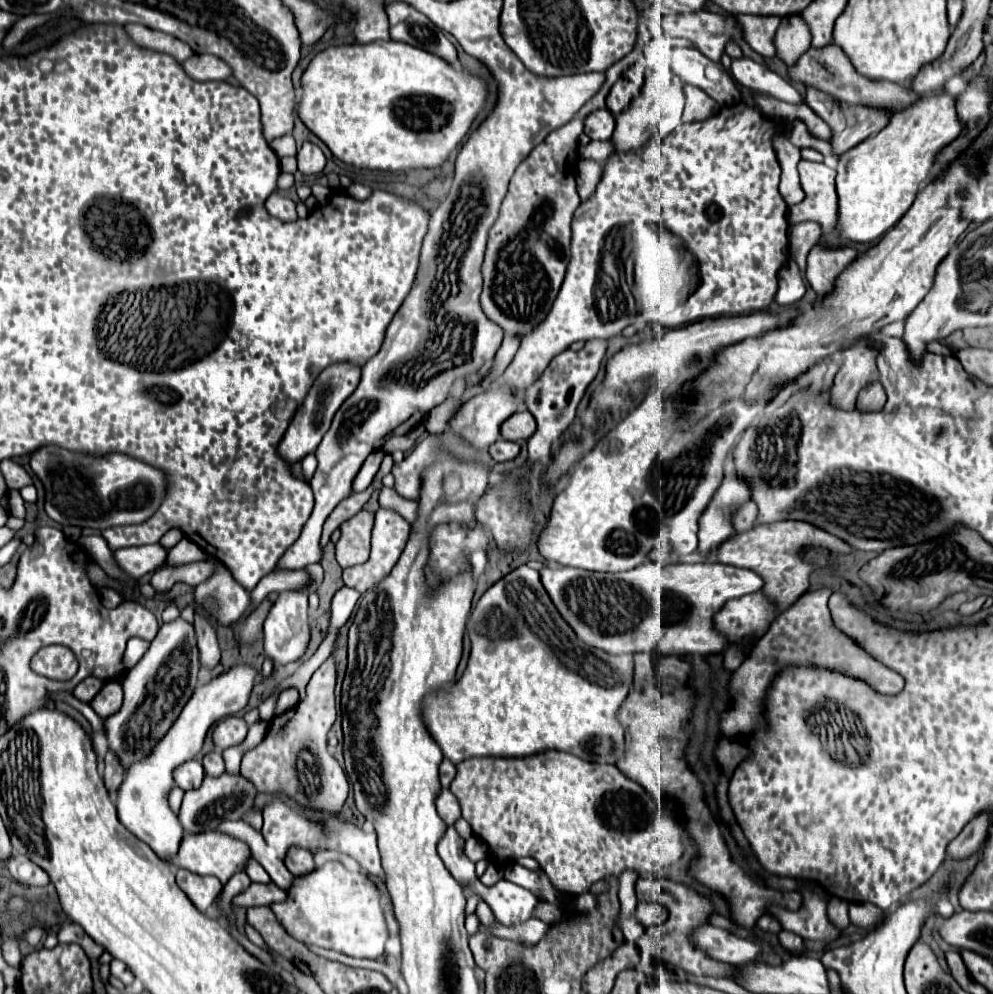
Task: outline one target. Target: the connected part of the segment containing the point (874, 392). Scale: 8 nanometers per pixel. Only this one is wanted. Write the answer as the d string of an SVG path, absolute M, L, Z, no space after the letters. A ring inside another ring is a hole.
M875 380L875 384L871 384L871 388L867 388L867 392L863 392L863 396L859 396L859 412L871 412L873 406L885 406L885 392L883 386L879 384L879 380Z

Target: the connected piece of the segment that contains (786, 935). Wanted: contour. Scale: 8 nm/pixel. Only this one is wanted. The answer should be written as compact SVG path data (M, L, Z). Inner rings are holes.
M781 930L781 932L779 932L779 942L781 942L787 950L791 950L791 952L795 952L795 954L799 954L799 952L803 950L803 938L801 938L799 934L795 934L795 932Z

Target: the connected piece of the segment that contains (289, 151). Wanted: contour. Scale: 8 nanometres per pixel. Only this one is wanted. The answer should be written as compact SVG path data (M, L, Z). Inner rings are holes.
M291 134L275 138L273 142L269 142L269 146L275 150L275 154L279 158L283 158L283 156L295 156L295 140L293 140Z

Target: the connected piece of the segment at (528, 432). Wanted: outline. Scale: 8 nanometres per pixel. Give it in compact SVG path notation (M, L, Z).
M523 410L523 412L515 412L511 418L507 418L503 422L503 428L501 428L501 436L505 440L511 440L511 442L517 442L517 440L527 440L535 434L537 430L537 424L535 424L535 418L531 416L529 410Z

